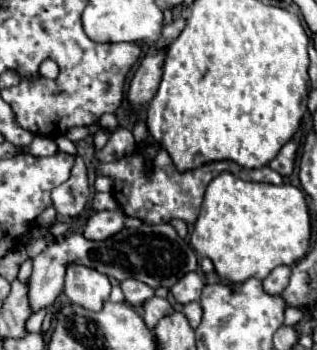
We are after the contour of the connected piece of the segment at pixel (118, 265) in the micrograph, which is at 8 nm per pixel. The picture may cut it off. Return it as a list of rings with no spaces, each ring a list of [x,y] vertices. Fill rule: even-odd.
[[[169,223],[141,225],[139,229],[123,229],[105,241],[87,241],[79,231],[71,231],[63,239],[59,237],[57,241],[53,241],[43,253],[39,253],[33,259],[31,289],[29,289],[29,301],[33,311],[53,305],[57,295],[63,291],[65,269],[71,263],[97,269],[99,273],[115,277],[117,281],[135,277],[153,289],[159,285],[171,289],[175,285],[175,279],[181,279],[189,271],[197,271],[195,251],[189,247],[185,239],[177,235],[175,227],[171,227]]]

